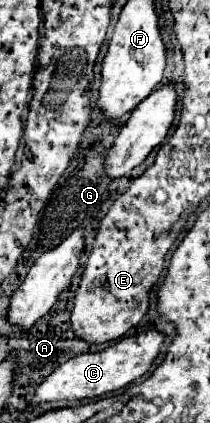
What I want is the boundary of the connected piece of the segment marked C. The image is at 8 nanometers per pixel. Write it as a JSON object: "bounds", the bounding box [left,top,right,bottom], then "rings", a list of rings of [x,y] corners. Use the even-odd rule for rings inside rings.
{"bounds":[32,329,166,403],"rings":[[[150,329],[150,331],[142,331],[130,337],[122,337],[120,341],[116,341],[114,345],[96,351],[96,353],[82,353],[78,357],[72,357],[70,361],[62,363],[60,367],[56,367],[36,389],[36,395],[32,399],[32,403],[44,403],[44,401],[62,401],[62,399],[92,399],[92,397],[100,397],[104,393],[110,391],[118,391],[130,383],[134,383],[136,379],[140,379],[144,373],[150,371],[152,363],[156,361],[156,357],[160,355],[160,349],[166,341],[164,331],[158,329]]]}

